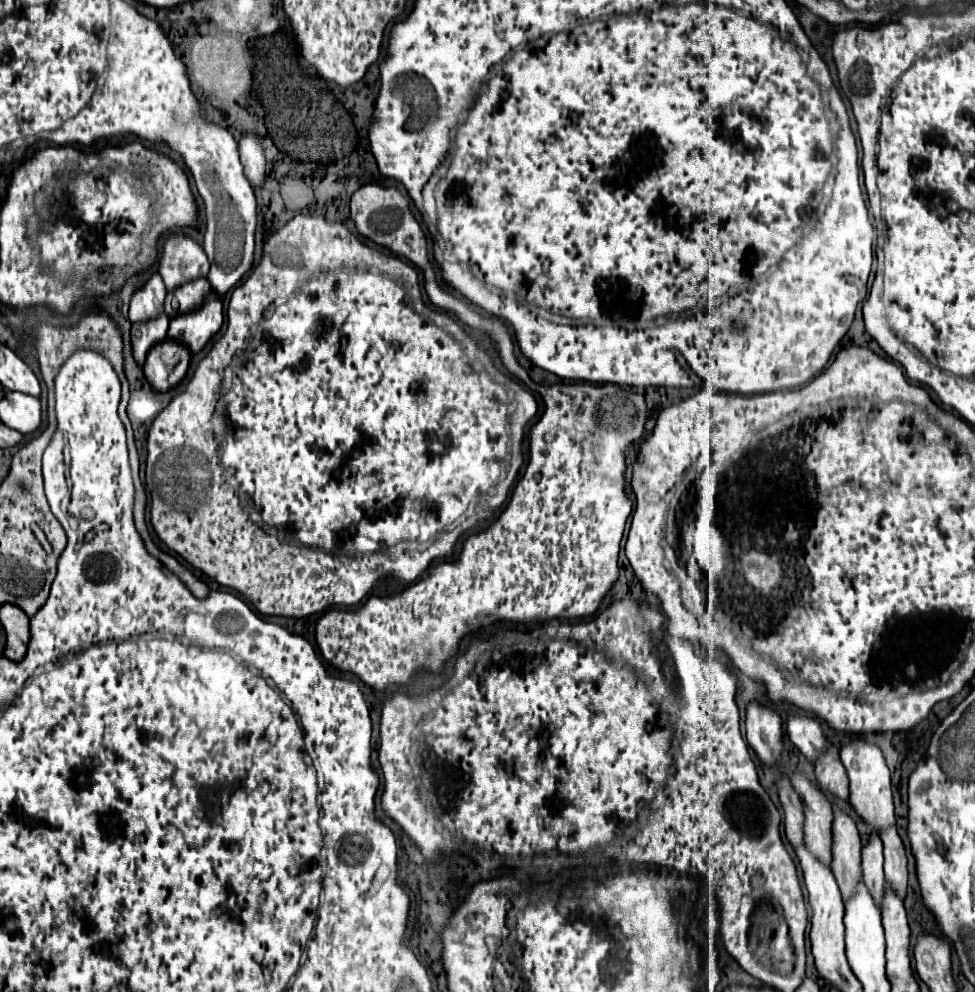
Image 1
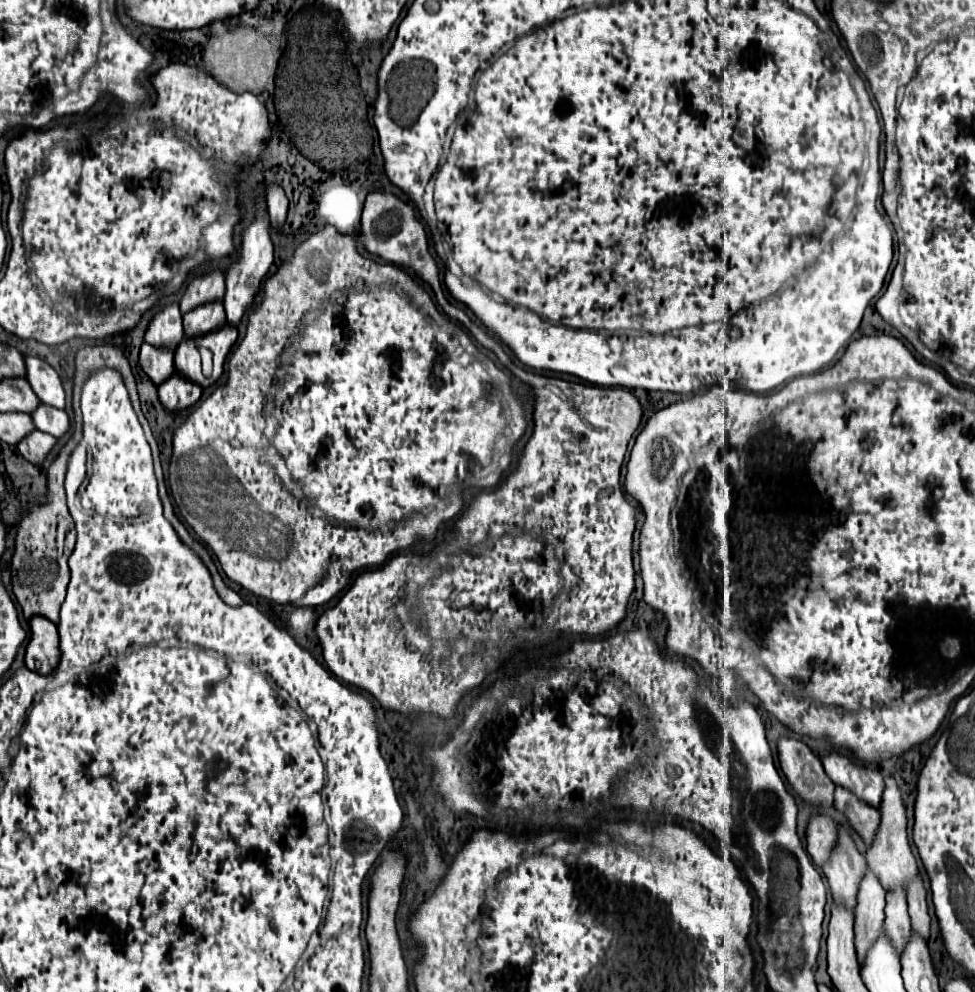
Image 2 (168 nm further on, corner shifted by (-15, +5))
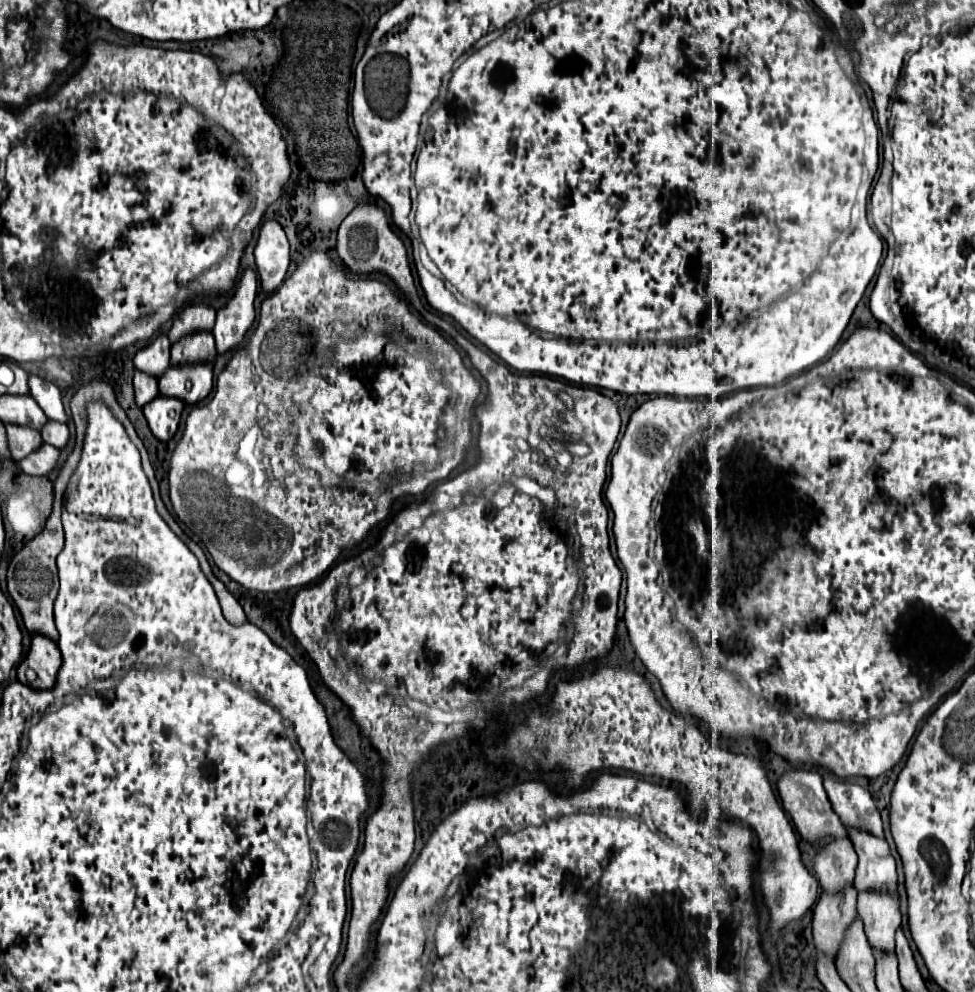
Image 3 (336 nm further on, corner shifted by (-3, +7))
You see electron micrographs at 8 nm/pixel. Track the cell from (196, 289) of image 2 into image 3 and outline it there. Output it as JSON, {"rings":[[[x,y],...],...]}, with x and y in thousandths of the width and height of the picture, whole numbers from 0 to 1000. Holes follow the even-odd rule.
{"rings":[[[212,305],[196,307],[188,311],[184,318],[179,318],[177,330],[171,336],[171,340],[175,342],[175,346],[179,346],[179,342],[184,342],[184,338],[192,338],[192,334],[204,334],[204,330],[212,330],[212,334],[216,334],[218,328],[221,328],[221,314]]]}

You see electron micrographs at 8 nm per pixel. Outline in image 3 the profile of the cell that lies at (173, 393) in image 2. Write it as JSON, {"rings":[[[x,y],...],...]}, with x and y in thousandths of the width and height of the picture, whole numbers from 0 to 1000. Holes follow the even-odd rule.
{"rings":[[[163,398],[159,404],[155,404],[147,410],[153,432],[163,445],[171,447],[171,445],[177,443],[177,439],[184,432],[188,410],[190,408],[184,402],[167,400],[167,398]]]}

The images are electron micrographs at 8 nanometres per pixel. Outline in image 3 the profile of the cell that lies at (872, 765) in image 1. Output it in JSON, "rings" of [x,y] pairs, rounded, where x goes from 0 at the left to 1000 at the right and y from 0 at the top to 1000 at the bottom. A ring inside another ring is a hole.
{"rings":[[[881,900],[879,922],[885,926],[893,955],[904,961],[914,961],[918,955],[918,939],[924,932],[922,906],[904,900]]]}

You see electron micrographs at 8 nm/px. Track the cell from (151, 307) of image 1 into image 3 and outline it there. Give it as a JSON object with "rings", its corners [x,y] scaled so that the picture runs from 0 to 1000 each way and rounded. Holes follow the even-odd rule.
{"rings":[[[163,338],[159,344],[155,344],[151,350],[143,352],[136,366],[141,374],[147,374],[151,378],[167,378],[167,374],[173,370],[173,342],[171,338]]]}

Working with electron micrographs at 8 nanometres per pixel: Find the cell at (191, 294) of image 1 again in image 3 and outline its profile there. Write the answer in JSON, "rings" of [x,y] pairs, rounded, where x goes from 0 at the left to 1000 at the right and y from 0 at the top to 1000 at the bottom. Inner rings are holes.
{"rings":[[[198,336],[177,346],[175,366],[204,366],[204,362],[216,362],[221,366],[221,342],[216,336]]]}

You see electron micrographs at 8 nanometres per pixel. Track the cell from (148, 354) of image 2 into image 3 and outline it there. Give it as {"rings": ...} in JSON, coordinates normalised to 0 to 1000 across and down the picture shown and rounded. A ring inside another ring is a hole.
{"rings":[[[138,374],[136,392],[138,392],[138,406],[141,406],[141,410],[151,408],[151,404],[155,404],[155,402],[159,402],[159,398],[163,398],[161,382],[157,382],[155,378],[149,378],[145,374]]]}

